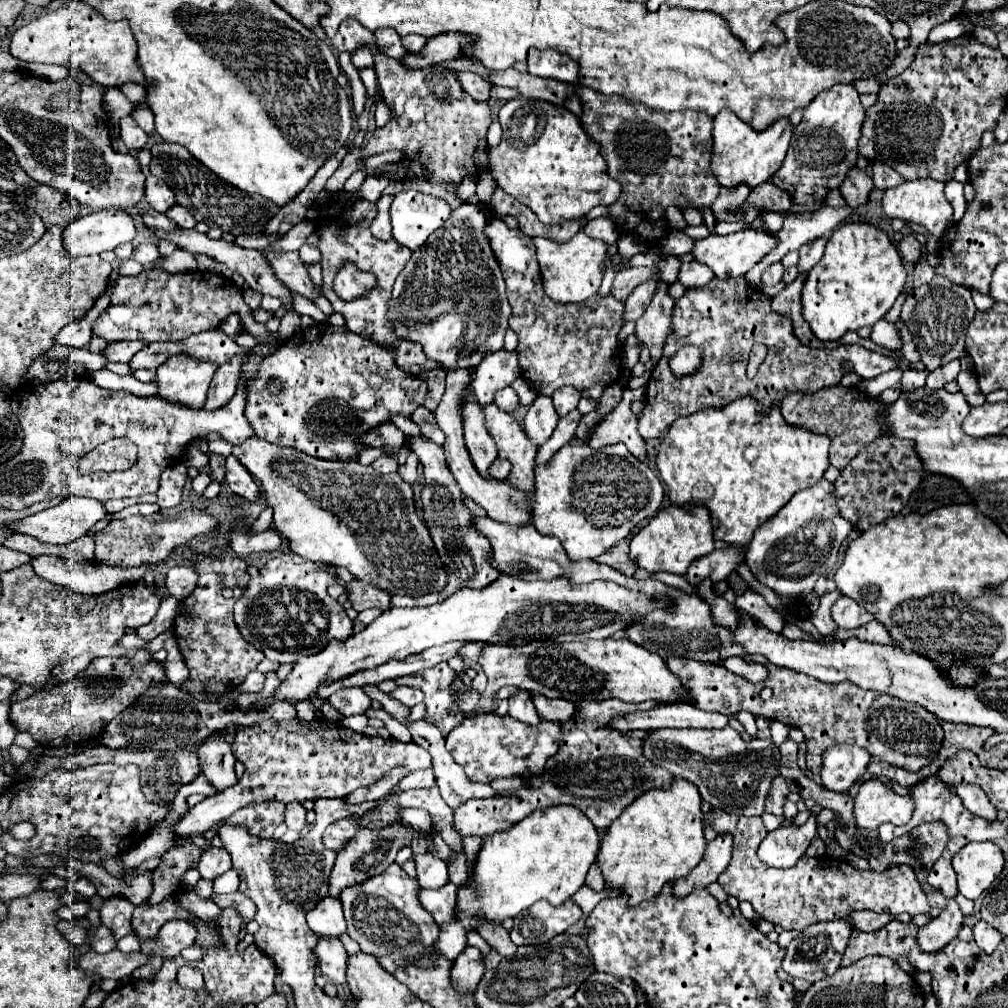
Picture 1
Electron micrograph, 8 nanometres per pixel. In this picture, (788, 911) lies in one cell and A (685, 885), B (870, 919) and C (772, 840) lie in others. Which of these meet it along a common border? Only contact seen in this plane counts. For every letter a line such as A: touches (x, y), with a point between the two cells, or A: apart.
A: touches (730, 854)
B: touches (869, 910)
C: touches (772, 866)

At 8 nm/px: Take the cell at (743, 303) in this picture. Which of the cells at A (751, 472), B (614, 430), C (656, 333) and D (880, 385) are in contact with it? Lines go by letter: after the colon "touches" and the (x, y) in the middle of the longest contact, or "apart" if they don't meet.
A: touches (720, 407)
B: touches (639, 431)
C: touches (668, 333)
D: touches (881, 373)

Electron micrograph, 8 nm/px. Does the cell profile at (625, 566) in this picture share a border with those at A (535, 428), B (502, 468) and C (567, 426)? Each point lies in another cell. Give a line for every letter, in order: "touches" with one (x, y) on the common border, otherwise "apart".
A: apart
B: apart
C: apart

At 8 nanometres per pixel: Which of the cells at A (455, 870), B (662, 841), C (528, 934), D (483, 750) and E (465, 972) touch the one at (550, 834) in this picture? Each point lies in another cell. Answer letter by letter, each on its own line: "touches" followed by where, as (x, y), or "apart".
A: touches (466, 881)
B: touches (599, 847)
C: touches (545, 900)
D: apart
E: touches (459, 953)

